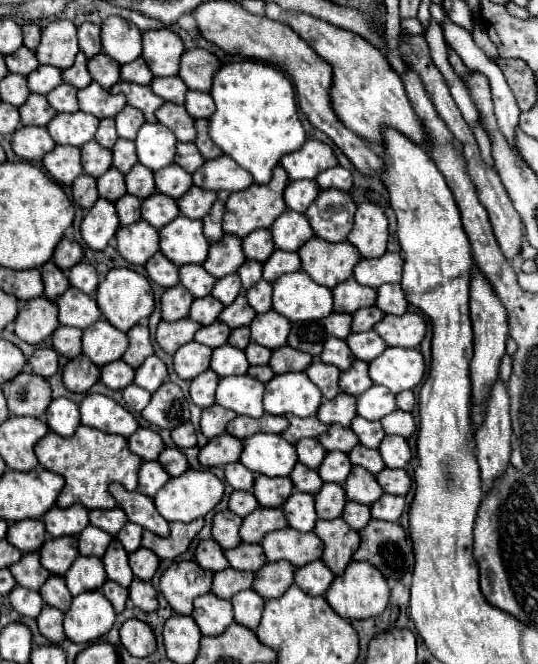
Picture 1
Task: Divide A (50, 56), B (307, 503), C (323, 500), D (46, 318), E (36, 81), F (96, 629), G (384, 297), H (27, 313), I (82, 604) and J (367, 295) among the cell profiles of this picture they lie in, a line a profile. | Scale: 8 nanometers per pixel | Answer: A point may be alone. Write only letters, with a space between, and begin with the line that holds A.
A
B
C
D H
E
F I
G
J

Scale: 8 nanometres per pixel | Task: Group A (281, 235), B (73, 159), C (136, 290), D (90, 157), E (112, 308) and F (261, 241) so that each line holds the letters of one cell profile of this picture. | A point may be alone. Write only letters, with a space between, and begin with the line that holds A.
A
B
C E
D
F

